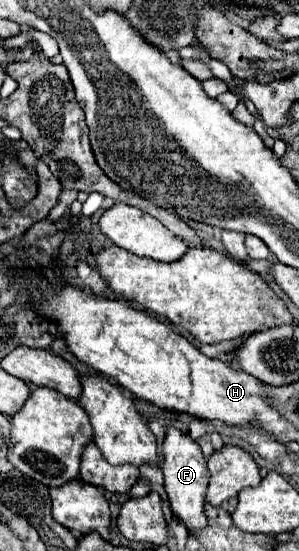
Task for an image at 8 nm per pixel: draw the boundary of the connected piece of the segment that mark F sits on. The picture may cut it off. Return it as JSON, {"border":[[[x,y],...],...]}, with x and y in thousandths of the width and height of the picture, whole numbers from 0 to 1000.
{"border":[[[565,773],[552,780],[538,853],[552,860],[552,889],[559,889],[579,933],[592,933],[619,947],[632,966],[679,958],[692,951],[692,936],[679,929],[679,911],[686,911],[692,878],[699,878],[699,857],[692,857],[692,835],[672,820],[666,802],[652,802],[625,784],[612,784],[585,773]]]}

